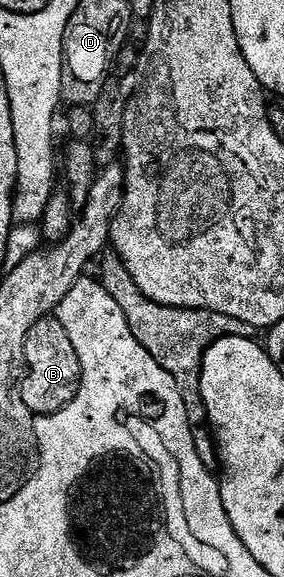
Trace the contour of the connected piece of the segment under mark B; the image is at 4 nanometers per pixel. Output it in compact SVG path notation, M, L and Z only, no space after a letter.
M55 315L39 319L39 323L35 323L31 327L25 340L25 370L19 382L23 403L27 403L27 407L35 415L54 413L73 401L73 396L77 393L80 382L79 355L75 355L75 346L71 343L71 335L67 335L67 327L63 327L63 323Z

